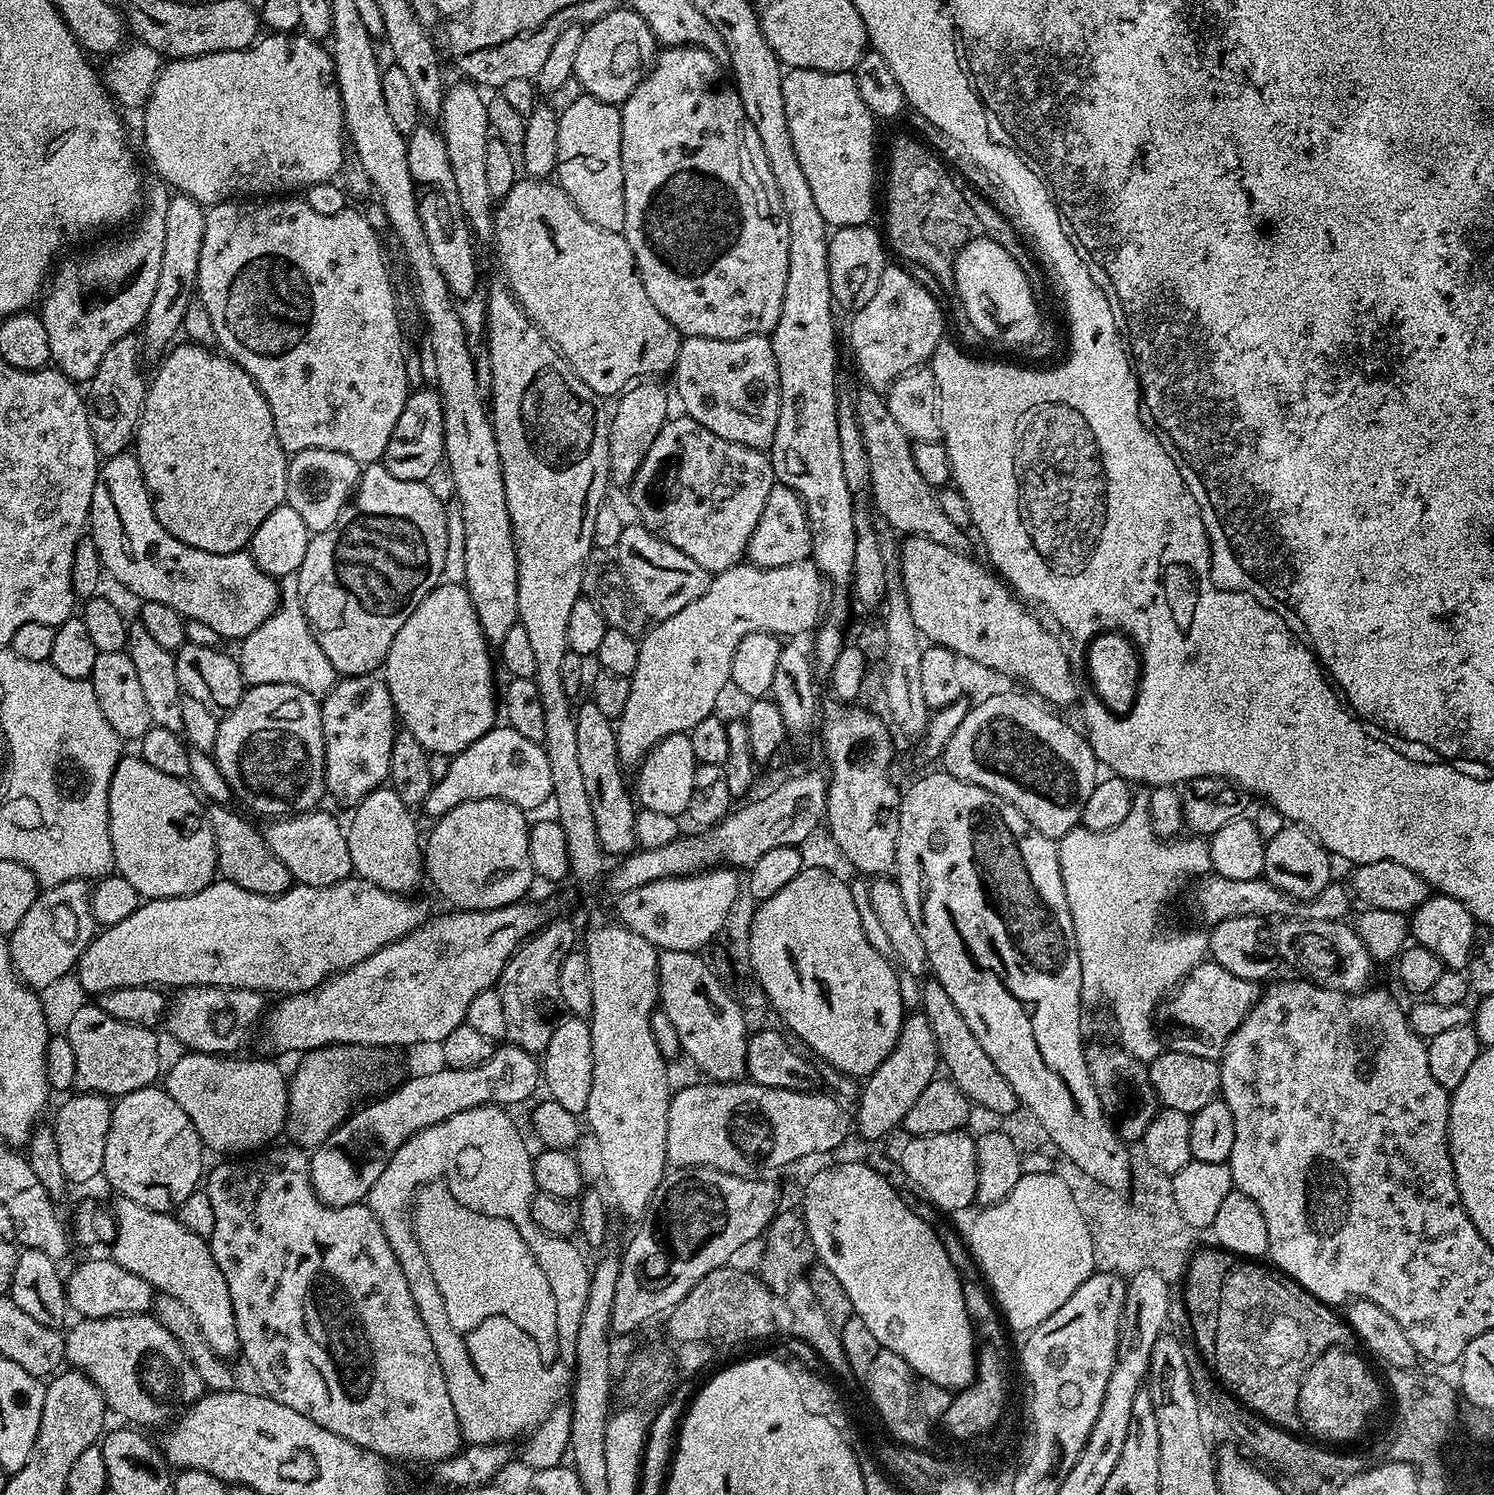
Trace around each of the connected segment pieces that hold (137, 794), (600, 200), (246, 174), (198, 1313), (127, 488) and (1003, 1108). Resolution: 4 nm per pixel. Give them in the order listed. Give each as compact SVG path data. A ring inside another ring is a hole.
M125 755L116 764L108 791L108 825L115 871L126 878L144 900L189 896L217 879L216 843L205 801L187 779L162 774L162 770L154 770L154 766L140 759L139 755Z
M582 94L574 106L560 112L554 176L586 222L594 222L594 226L602 230L623 233L626 206L622 178L622 122L617 105Z
M268 34L257 39L251 48L244 51L226 50L194 58L168 60L161 67L154 82L148 102L142 109L144 115L144 148L148 151L148 160L157 172L159 179L169 189L179 195L196 200L201 206L222 204L233 198L272 198L277 194L292 194L295 188L307 190L311 184L321 184L323 180L335 181L340 167L344 164L346 152L346 129L344 126L344 107L340 101L340 91L334 83L334 69L329 49L323 43L314 41L303 34Z
M117 1199L116 1208L114 1207L114 1219L116 1221L116 1235L110 1241L111 1259L118 1262L130 1274L138 1274L150 1282L157 1293L178 1298L190 1314L194 1314L194 1322L198 1322L198 1330L202 1330L202 1338L214 1350L214 1354L225 1358L232 1358L240 1352L240 1343L238 1342L238 1326L234 1322L234 1306L230 1298L230 1290L226 1286L226 1278L222 1278L222 1270L212 1257L212 1249L209 1241L198 1234L190 1234L186 1226L182 1226L175 1215L166 1212L155 1212L146 1206L138 1206L138 1202Z
M127 451L107 457L96 473L90 513L90 535L97 546L101 564L106 566L109 573L116 572L116 580L122 587L129 588L134 595L140 596L141 601L153 600L163 602L166 606L174 606L180 616L204 622L216 630L225 641L240 642L266 622L279 605L280 589L277 581L256 565L251 551L214 554L206 550L194 550L174 540L169 532L164 531L163 526L156 523L152 495L144 485L140 464L135 455ZM220 564L236 564L236 572L220 572Z
M928 978L923 981L920 988L920 1004L923 1014L930 1022L930 1028L934 1030L934 1040L940 1051L940 1063L943 1071L963 1090L969 1101L977 1109L985 1108L988 1112L993 1112L996 1116L1008 1116L1015 1108L1018 1108L1018 1101L1014 1090L998 1074L998 1066L990 1062L986 1050L978 1043L978 1038L974 1038L970 1026L966 1026L966 1018L958 1014L958 1006L950 999L950 994L935 978Z

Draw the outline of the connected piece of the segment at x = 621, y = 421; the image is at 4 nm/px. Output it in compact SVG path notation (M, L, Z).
M656 382L633 383L615 401L616 409L614 407L611 409L608 422L608 445L610 446L610 480L613 485L631 485L638 466L646 458L650 446L654 446L654 438L658 438L662 426L670 419L668 396L664 393L662 385L652 383Z

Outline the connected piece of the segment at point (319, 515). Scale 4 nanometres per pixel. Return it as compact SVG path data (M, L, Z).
M311 448L295 453L289 459L286 502L302 517L302 522L306 522L309 533L330 530L330 526L334 526L360 482L361 467L350 454L338 454L338 450Z

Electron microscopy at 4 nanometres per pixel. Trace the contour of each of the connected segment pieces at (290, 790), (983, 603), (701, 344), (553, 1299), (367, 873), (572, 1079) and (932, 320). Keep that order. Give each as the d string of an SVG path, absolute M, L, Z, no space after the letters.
M253 684L244 693L244 697L238 702L238 706L227 709L226 715L220 720L218 726L218 738L214 749L214 759L218 770L226 778L233 797L241 800L247 811L253 817L268 816L267 818L287 818L298 812L310 812L317 807L320 799L325 799L326 789L324 786L324 735L322 734L322 718L320 717L320 700L315 695L308 693L299 685L292 684Z
M912 534L905 540L908 541L900 548L898 569L905 586L906 598L909 599L914 623L933 644L949 648L957 656L972 658L974 662L993 667L994 670L1012 677L1013 681L1025 680L1029 684L1027 687L1039 699L1057 709L1075 702L1076 680L1072 677L1068 656L1060 645L1061 637L1055 631L1047 632L1043 622L1034 613L1027 612L1032 610L1026 607L1025 601L1021 600L995 571L989 570L983 563L980 565L978 561L972 560L971 555L963 556L954 550L946 550L946 546L938 546L938 542L930 542L930 538L925 536Z
M767 335L747 336L737 340L711 340L689 336L681 339L674 377L676 376L676 396L683 411L694 422L706 426L718 438L726 438L747 448L767 449L774 438L778 426L780 409L780 379L778 366L774 362L772 341Z
M495 1104L478 1106L470 1110L462 1110L434 1126L422 1129L398 1146L398 1150L390 1158L386 1170L374 1182L368 1192L368 1209L378 1218L382 1230L386 1234L386 1242L390 1242L390 1250L398 1258L402 1266L402 1274L406 1274L406 1282L410 1282L410 1294L414 1294L414 1302L422 1322L426 1322L426 1330L430 1334L430 1342L434 1342L434 1350L438 1350L438 1358L442 1362L442 1370L446 1374L446 1390L450 1390L450 1402L454 1402L454 1414L458 1414L460 1433L468 1444L499 1444L512 1442L515 1436L523 1432L532 1432L532 1437L524 1444L524 1460L529 1469L555 1468L565 1459L569 1451L570 1418L572 1409L567 1403L556 1404L565 1399L569 1391L568 1379L573 1379L574 1368L571 1363L560 1361L560 1328L575 1330L580 1324L580 1315L588 1293L590 1264L571 1243L571 1239L563 1236L551 1236L534 1222L530 1214L532 1197L538 1189L532 1173L533 1153L528 1152L528 1144L516 1124L507 1116L503 1107Z
M390 786L375 788L351 809L352 821L346 824L352 871L361 880L387 892L412 894L426 876L422 851L422 832L416 829L413 809Z
M565 1015L557 1024L550 1046L542 1053L542 1084L548 1092L547 1099L558 1102L577 1118L588 1111L590 1086L594 1086L594 1046L590 1034L590 1023L585 1017Z
M892 262L887 263L882 272L881 278L879 278L878 289L874 292L872 298L870 298L869 302L862 308L862 310L853 313L851 317L850 324L850 346L854 352L854 358L856 360L856 364L858 366L858 370L861 376L864 378L863 383L867 387L872 387L876 391L882 392L885 391L899 376L903 376L903 374L907 374L907 372L921 367L924 363L927 363L937 348L937 346L943 341L944 334L944 314L937 302L938 299L933 293L927 290L926 287L922 286L915 280L913 275L905 268L902 268L903 265L897 264L898 266L892 264Z

